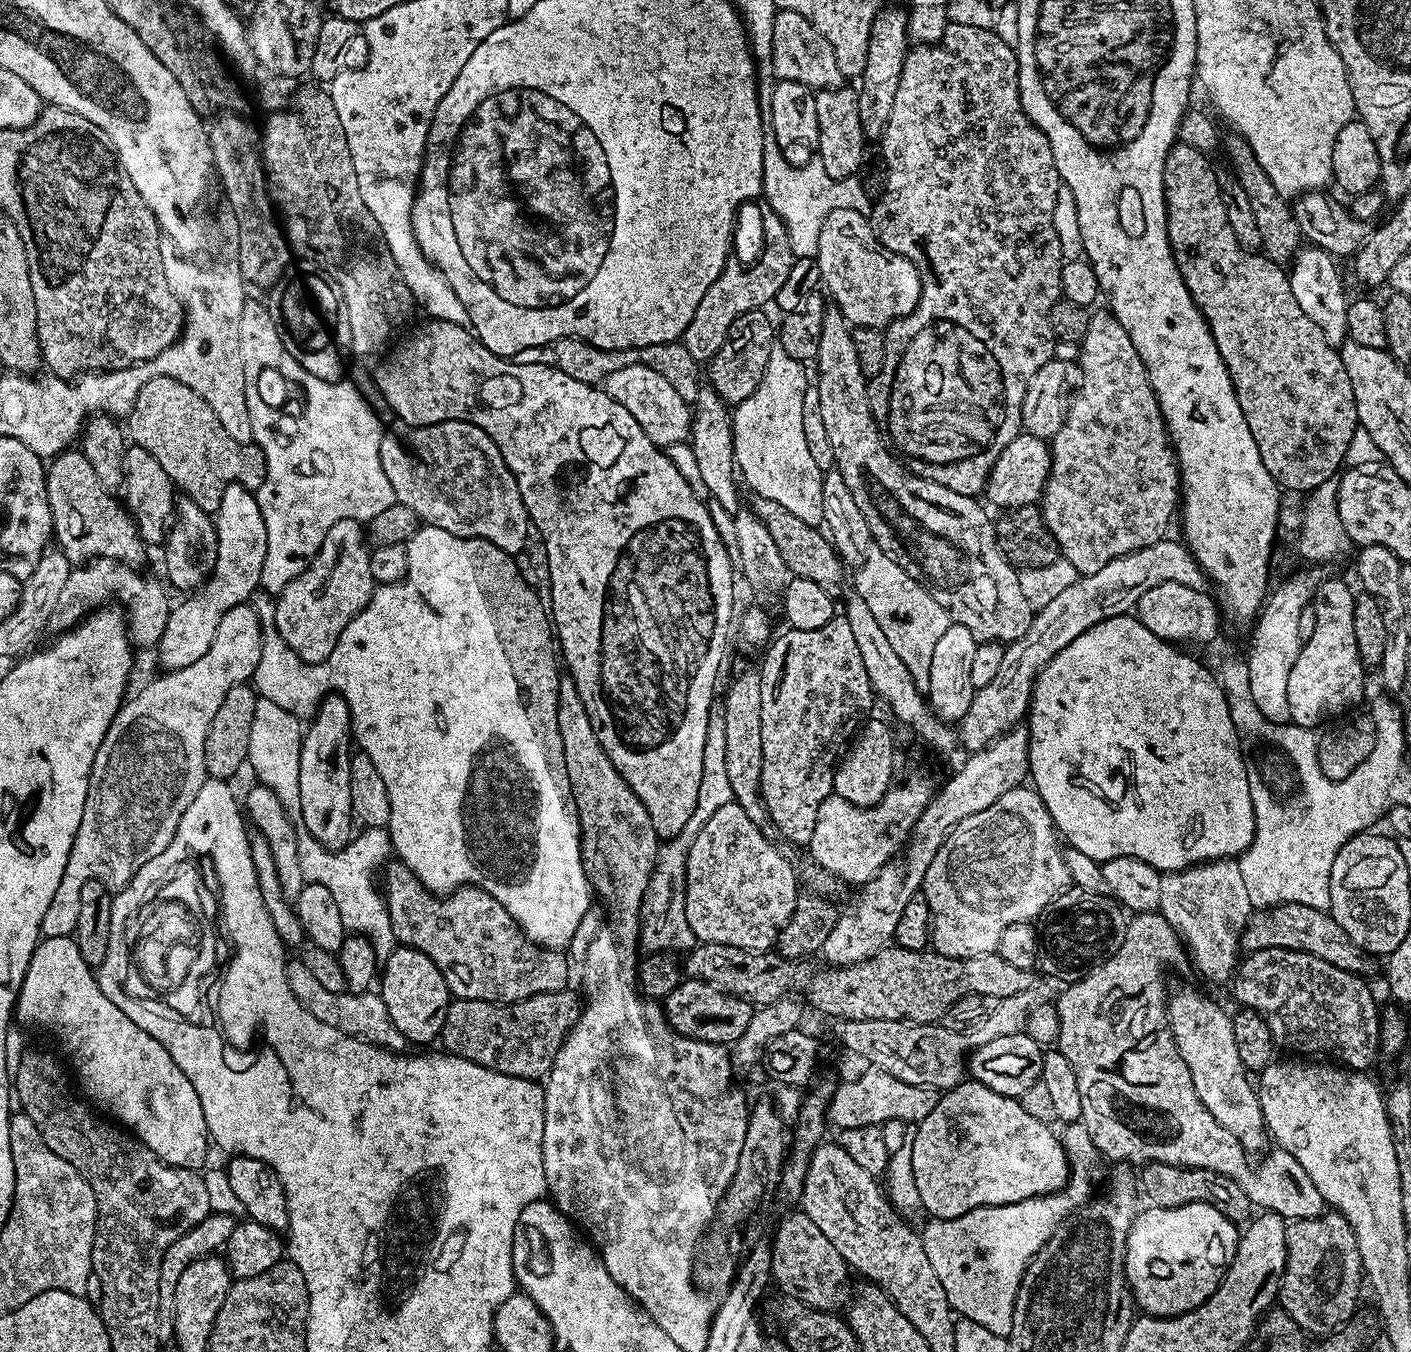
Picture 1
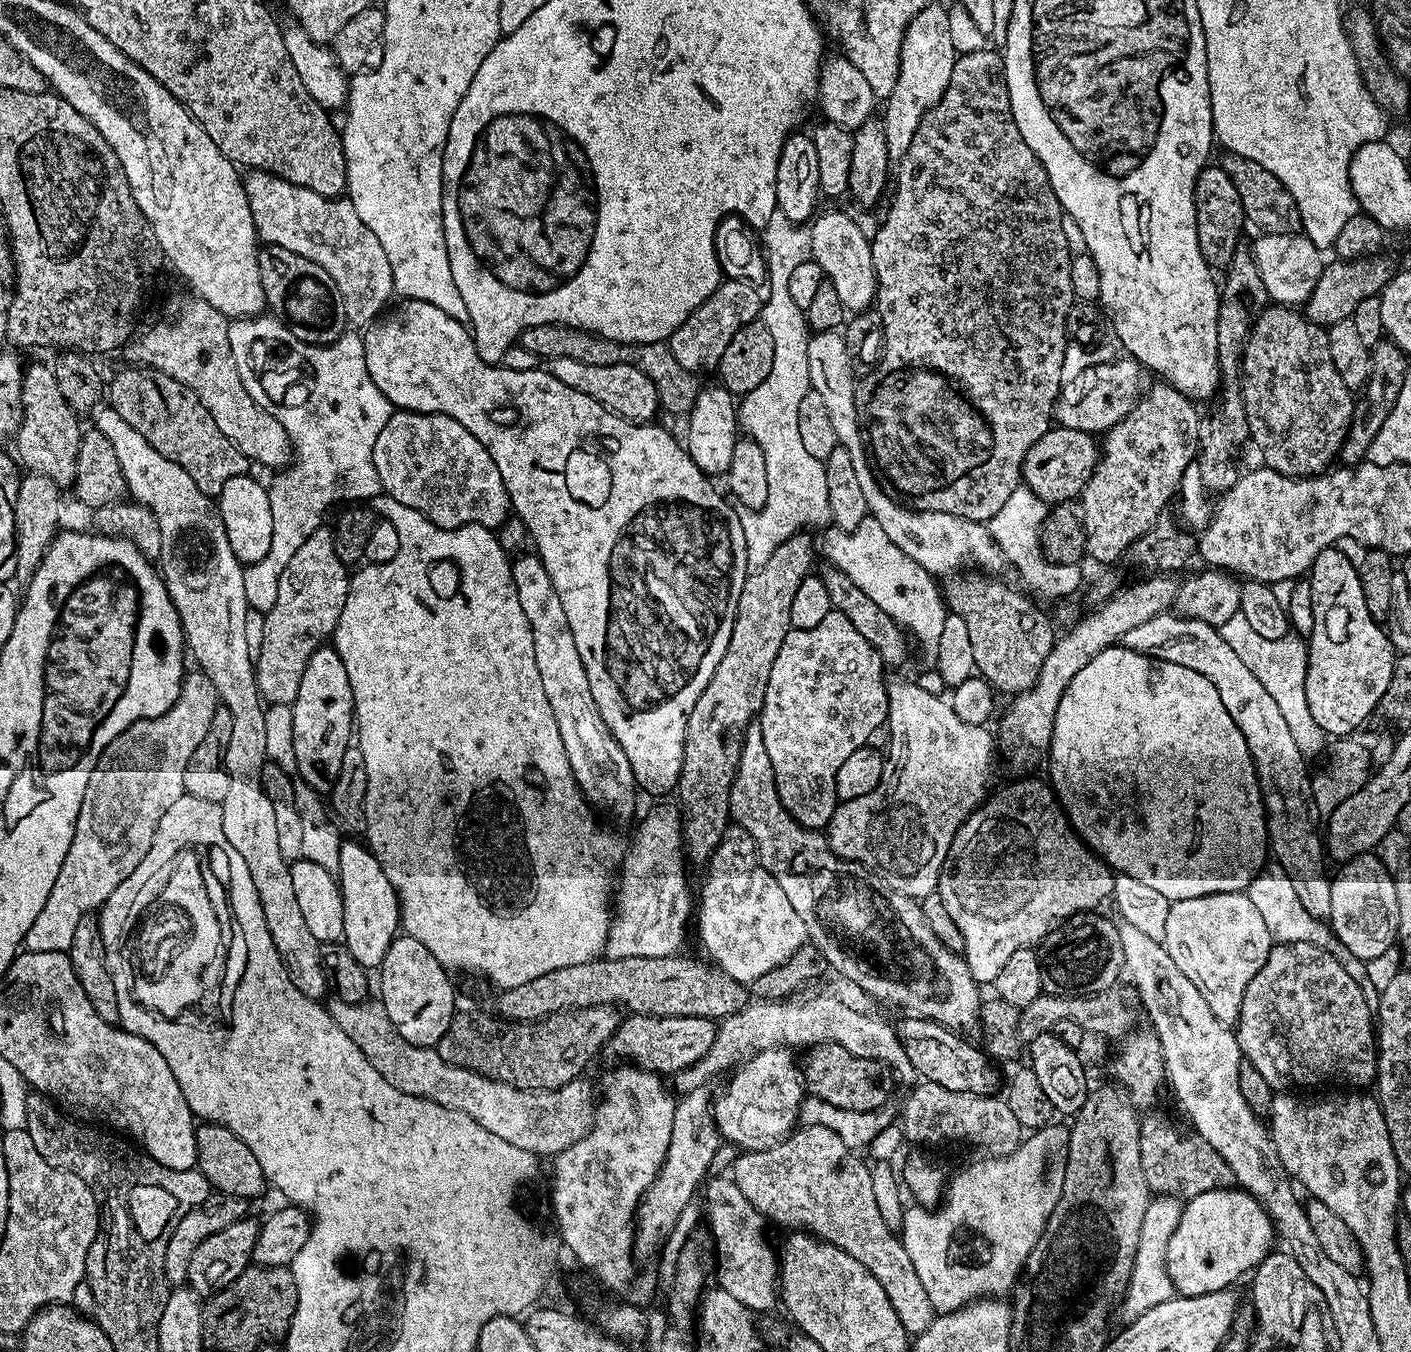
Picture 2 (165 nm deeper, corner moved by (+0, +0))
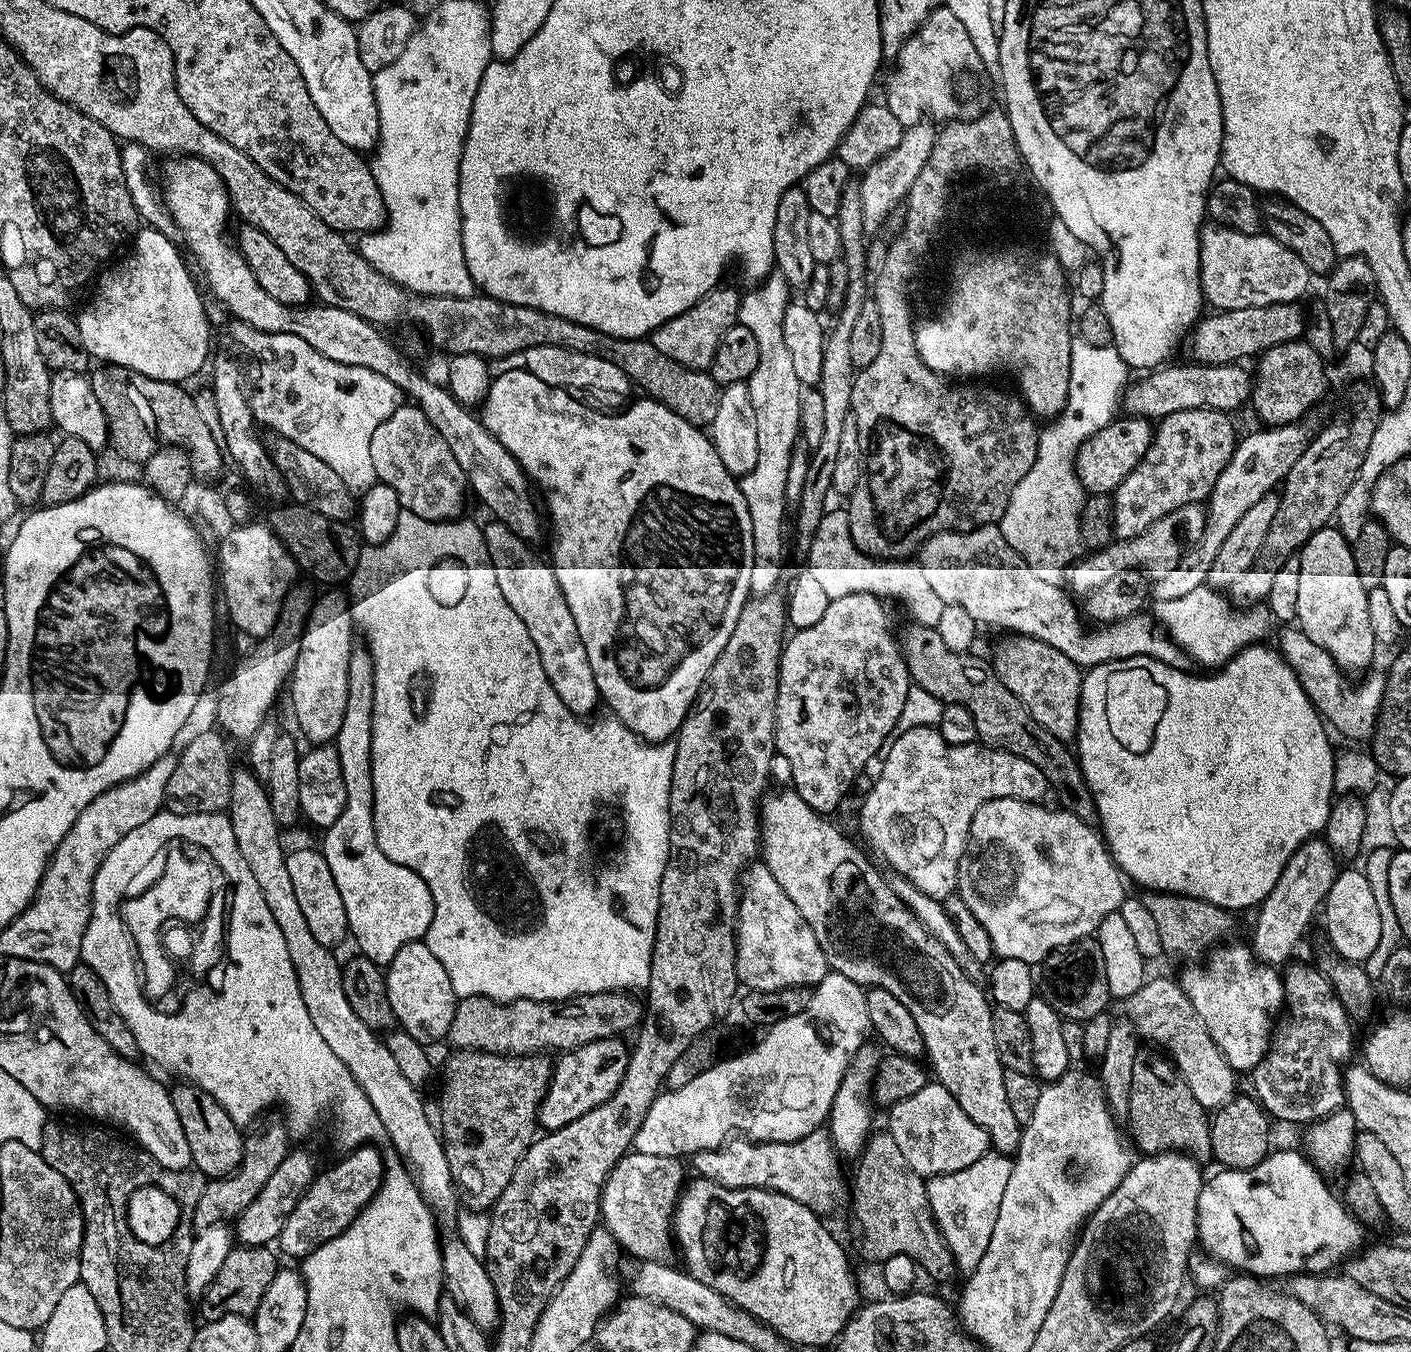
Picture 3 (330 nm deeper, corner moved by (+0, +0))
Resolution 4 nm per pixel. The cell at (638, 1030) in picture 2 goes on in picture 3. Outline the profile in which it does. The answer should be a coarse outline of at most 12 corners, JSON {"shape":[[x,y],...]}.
{"shape":[[611,1036],[563,1053],[540,1103],[553,1132],[602,1106],[626,1074]]}

